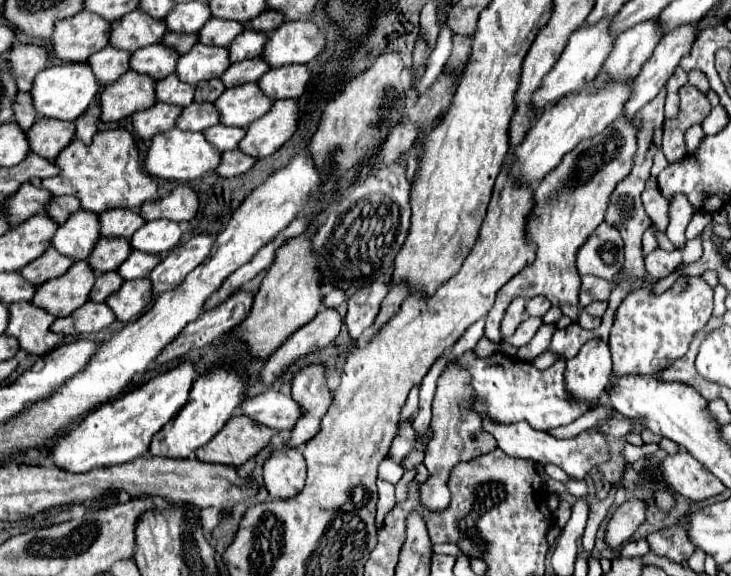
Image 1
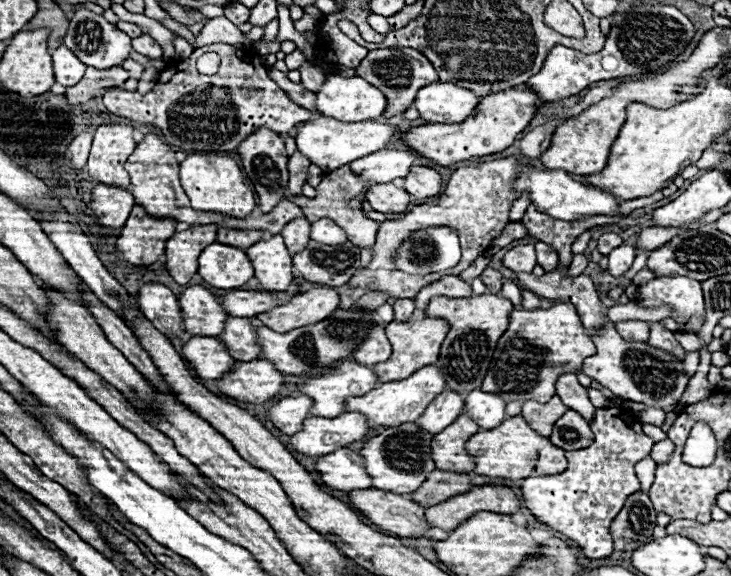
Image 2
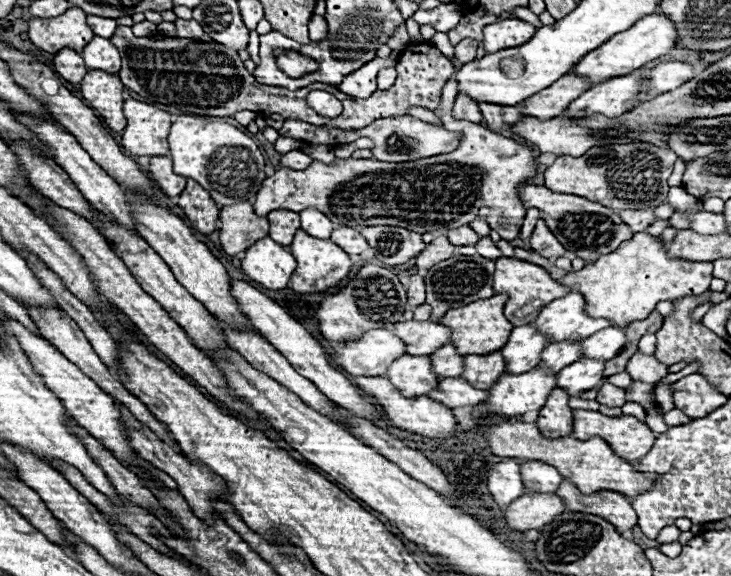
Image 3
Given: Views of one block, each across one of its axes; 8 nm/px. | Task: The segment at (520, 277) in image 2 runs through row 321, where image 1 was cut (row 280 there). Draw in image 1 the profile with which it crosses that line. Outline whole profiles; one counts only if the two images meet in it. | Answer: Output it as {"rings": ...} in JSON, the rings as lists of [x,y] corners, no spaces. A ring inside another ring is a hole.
{"rings":[[[582,276],[582,286],[580,286],[580,306],[588,306],[590,302],[594,300],[608,300],[610,296],[610,282],[608,280],[602,280],[602,278],[596,278],[596,276]]]}

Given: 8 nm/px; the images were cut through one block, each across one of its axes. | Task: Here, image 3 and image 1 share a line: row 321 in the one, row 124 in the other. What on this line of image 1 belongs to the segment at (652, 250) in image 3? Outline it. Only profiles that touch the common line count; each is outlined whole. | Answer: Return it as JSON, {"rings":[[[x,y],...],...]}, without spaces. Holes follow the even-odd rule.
{"rings":[[[616,118],[608,130],[602,130],[600,134],[586,138],[572,150],[572,154],[566,154],[552,170],[552,174],[546,174],[534,192],[534,212],[528,220],[526,232],[528,238],[536,242],[536,258],[534,262],[526,264],[510,282],[506,282],[498,294],[492,310],[486,316],[484,336],[500,344],[500,320],[504,316],[504,310],[508,304],[516,298],[532,298],[538,294],[544,294],[552,306],[558,306],[564,316],[578,320],[578,288],[580,288],[580,276],[576,270],[576,252],[586,242],[586,238],[598,228],[600,222],[604,222],[604,210],[608,210],[608,198],[616,186],[616,182],[624,180],[632,170],[632,158],[636,154],[636,126],[632,126],[630,118]]]}

